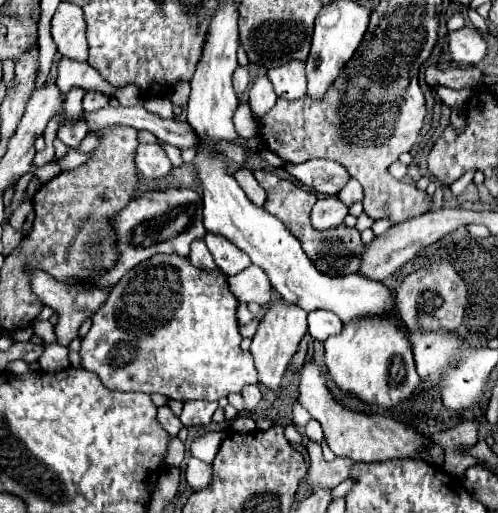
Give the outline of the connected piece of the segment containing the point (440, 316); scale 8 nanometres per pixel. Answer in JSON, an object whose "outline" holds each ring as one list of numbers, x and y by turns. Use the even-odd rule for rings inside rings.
{"outline":[[434,262,430,268,416,270,404,278,404,282,396,290,396,306,404,324,416,326,416,330,456,330,462,322,462,314,466,308,466,286,450,262]]}

